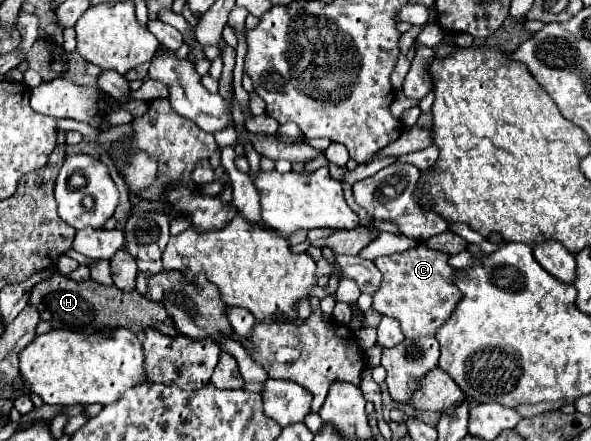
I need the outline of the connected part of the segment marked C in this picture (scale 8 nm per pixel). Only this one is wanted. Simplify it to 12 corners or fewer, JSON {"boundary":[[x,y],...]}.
{"boundary":[[426,240],[376,258],[372,308],[410,340],[436,336],[462,298],[450,254]]}

